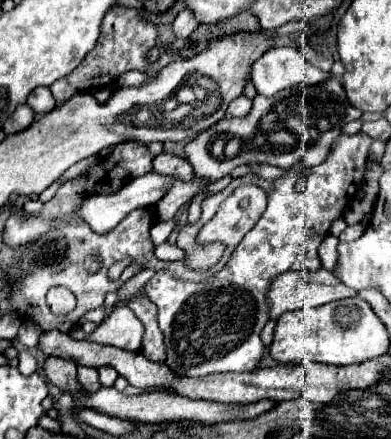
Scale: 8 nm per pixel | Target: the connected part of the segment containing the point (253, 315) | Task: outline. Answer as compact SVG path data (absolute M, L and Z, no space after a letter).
M357 132L351 136L349 134L341 136L341 140L337 140L337 144L333 144L327 160L313 168L313 174L307 180L305 188L297 186L295 176L291 172L287 172L285 178L279 178L273 182L259 178L259 176L243 176L243 178L235 178L227 188L223 188L221 192L217 192L213 196L207 196L201 202L201 218L195 224L185 224L181 228L201 228L203 224L207 224L217 214L223 200L241 184L255 184L255 186L263 188L269 196L269 204L267 204L263 218L259 218L259 222L243 236L243 240L237 244L237 248L233 250L229 262L225 264L225 268L221 272L213 274L211 278L207 278L203 282L185 282L185 280L173 278L169 268L161 268L147 282L145 294L159 308L157 318L159 318L159 328L165 336L165 348L167 348L165 364L171 368L171 372L177 372L179 376L205 376L211 372L251 372L257 368L259 360L265 354L265 344L261 342L259 334L261 334L265 322L269 320L267 290L269 290L271 282L287 270L311 270L313 272L313 270L321 268L321 258L319 258L317 248L329 236L331 224L343 214L343 210L355 196L359 182L365 178L367 152L369 152L371 142L373 140L369 136L365 136L363 132Z

